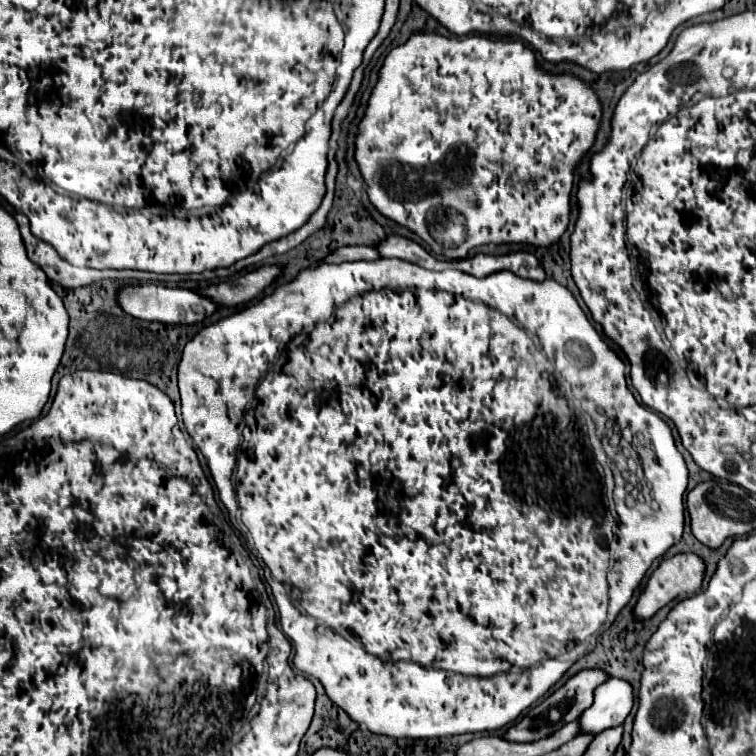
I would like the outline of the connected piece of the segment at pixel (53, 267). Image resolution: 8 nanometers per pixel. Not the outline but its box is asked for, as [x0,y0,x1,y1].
[15,214,141,288]

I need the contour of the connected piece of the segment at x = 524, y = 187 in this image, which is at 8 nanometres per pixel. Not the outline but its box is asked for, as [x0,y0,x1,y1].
[355,30,603,260]

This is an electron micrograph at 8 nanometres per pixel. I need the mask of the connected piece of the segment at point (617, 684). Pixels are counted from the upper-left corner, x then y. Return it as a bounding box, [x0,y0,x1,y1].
[577,678,633,736]

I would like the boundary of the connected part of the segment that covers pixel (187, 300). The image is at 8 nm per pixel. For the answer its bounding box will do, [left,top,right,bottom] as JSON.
[117,284,217,324]

